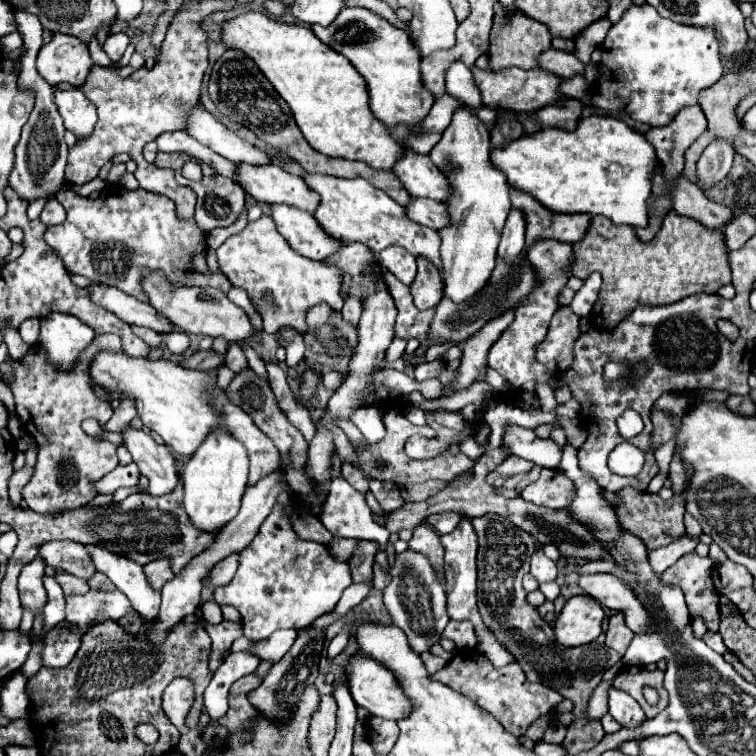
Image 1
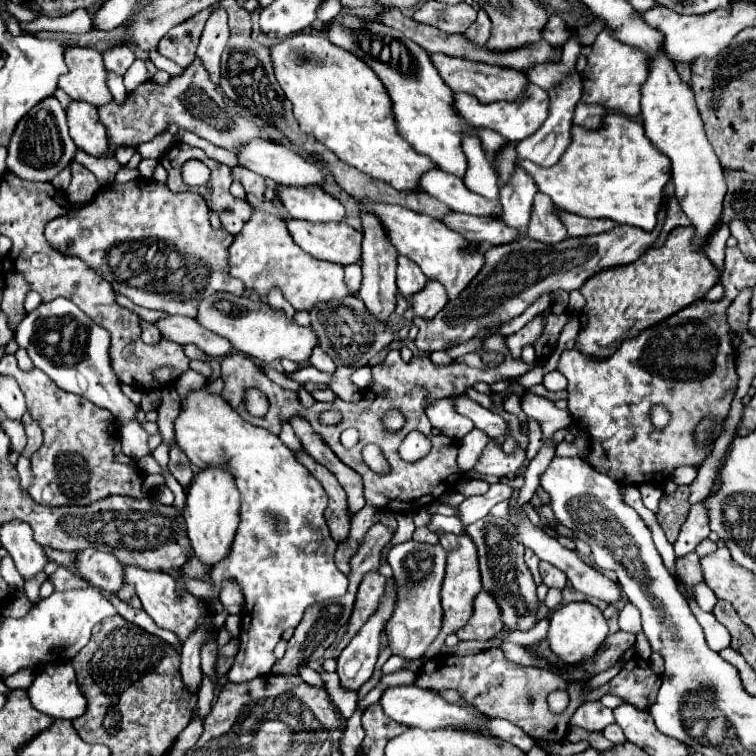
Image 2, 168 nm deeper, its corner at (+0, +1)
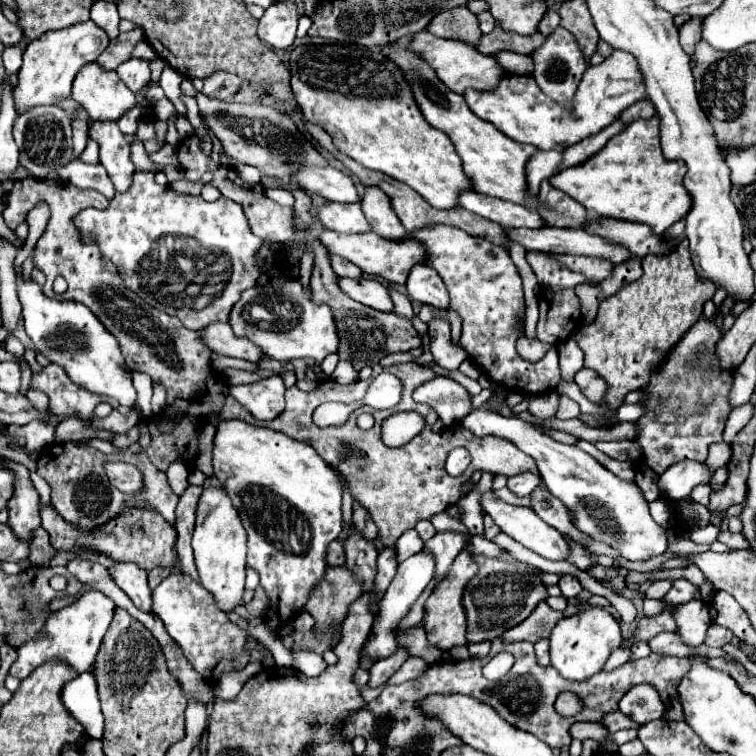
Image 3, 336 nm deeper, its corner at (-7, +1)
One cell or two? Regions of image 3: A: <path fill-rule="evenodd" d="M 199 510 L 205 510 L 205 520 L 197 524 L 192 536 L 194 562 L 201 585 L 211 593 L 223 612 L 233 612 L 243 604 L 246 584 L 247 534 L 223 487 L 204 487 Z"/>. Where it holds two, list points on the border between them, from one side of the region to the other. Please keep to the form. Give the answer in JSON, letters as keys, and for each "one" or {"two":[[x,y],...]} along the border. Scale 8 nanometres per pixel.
{"A":"one"}

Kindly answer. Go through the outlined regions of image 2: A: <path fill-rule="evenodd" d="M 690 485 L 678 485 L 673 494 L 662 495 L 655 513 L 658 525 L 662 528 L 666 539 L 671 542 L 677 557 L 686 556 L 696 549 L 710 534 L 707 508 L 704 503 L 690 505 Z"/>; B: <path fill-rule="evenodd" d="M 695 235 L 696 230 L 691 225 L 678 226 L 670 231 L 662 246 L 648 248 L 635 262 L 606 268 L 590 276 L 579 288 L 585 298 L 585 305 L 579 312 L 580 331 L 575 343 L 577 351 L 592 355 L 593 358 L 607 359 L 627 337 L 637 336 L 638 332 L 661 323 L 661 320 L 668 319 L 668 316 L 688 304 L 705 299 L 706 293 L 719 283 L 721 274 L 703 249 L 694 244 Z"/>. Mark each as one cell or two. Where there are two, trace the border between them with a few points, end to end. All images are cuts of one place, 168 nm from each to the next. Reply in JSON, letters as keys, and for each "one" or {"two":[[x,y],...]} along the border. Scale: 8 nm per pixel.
{"A":{"two":[[691,505],[687,518],[680,526],[673,545]]},"B":"one"}

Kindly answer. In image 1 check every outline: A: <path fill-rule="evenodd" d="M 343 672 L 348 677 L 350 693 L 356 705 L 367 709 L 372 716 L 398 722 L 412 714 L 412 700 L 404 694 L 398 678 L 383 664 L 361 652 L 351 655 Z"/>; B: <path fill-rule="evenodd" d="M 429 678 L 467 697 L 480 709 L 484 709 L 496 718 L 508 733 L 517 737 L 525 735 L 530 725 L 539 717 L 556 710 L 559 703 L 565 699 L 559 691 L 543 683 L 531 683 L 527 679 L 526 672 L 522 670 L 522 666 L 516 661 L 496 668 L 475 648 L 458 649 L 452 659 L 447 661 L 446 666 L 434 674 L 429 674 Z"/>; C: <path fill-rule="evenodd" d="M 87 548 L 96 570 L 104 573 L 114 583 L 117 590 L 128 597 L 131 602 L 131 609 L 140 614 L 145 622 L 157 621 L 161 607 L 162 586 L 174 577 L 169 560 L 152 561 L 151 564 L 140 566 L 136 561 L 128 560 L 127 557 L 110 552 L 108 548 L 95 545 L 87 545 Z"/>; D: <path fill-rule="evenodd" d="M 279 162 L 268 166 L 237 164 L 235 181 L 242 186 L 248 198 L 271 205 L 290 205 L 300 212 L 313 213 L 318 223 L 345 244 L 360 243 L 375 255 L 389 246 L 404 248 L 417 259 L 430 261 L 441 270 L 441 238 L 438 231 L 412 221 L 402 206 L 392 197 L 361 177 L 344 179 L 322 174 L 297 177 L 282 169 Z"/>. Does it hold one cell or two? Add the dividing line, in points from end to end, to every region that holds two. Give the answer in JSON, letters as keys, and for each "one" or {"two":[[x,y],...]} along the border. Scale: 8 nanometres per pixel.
{"A":"one","B":"one","C":{"two":[[143,566],[143,573],[147,582],[153,588],[160,590]]},"D":{"two":[[303,177],[305,182],[319,196],[319,202],[313,213]]}}

